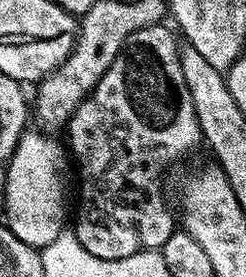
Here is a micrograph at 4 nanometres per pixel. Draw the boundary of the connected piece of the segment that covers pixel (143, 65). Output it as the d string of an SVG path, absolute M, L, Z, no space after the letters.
M165 24L153 25L138 29L133 33L116 55L112 67L108 67L108 71L94 88L94 92L83 99L80 107L70 117L68 126L70 145L68 141L68 149L72 154L73 164L74 161L78 164L78 177L82 180L82 198L78 201L78 222L75 225L73 222L72 231L80 239L84 251L92 251L92 255L96 255L96 259L104 259L105 261L128 259L128 255L136 255L149 249L161 250L162 245L168 243L168 235L172 235L176 231L176 213L170 210L170 205L166 202L166 193L162 190L161 177L169 171L170 165L176 164L185 153L192 152L197 145L200 145L202 132L200 131L200 123L196 119L196 107L192 107L192 91L188 91L188 83L184 81L184 70L180 67L179 38L177 36L174 38L166 28Z

